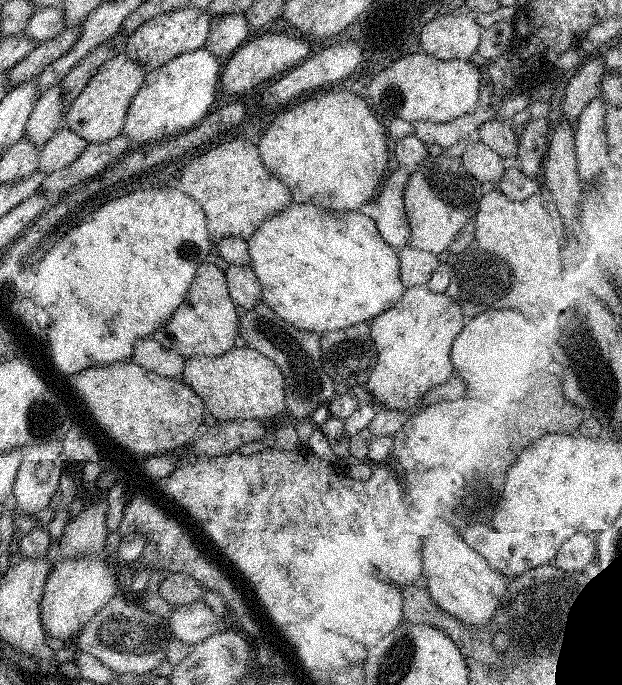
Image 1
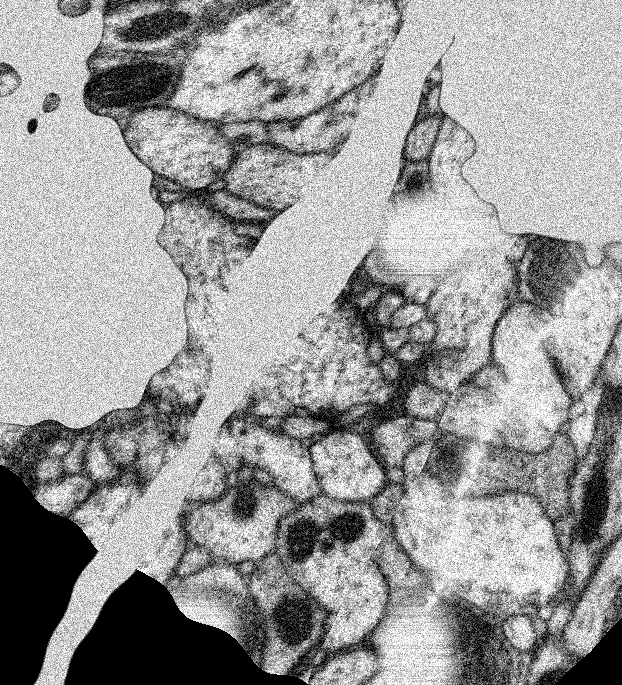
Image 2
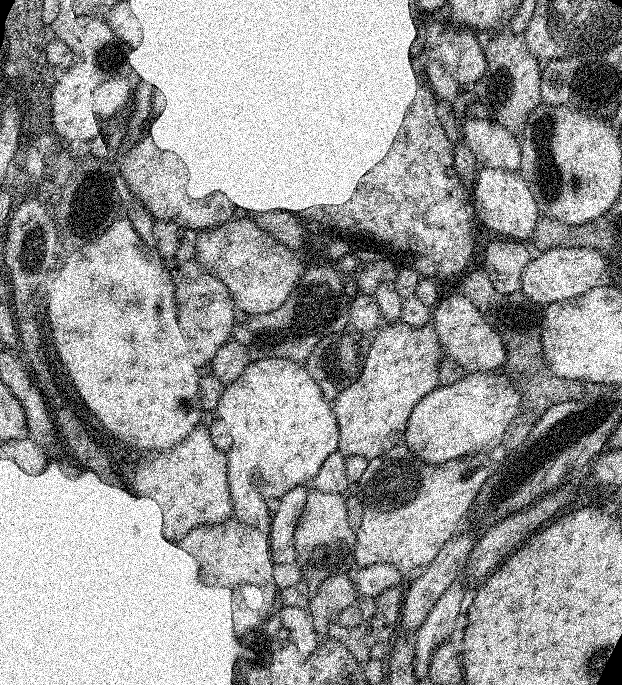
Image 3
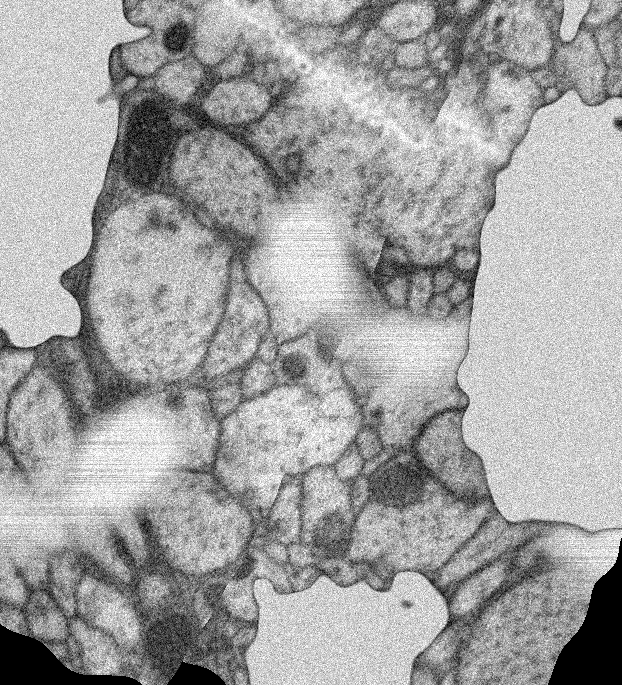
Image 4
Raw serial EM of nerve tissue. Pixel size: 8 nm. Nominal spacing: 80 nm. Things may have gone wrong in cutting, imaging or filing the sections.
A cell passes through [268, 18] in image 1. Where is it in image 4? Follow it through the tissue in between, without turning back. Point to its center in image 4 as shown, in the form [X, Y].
[65, 569]

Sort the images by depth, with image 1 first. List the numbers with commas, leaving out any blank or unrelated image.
1, 3, 2, 4

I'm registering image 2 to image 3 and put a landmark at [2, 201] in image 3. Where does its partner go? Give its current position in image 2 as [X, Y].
[79, 6]

